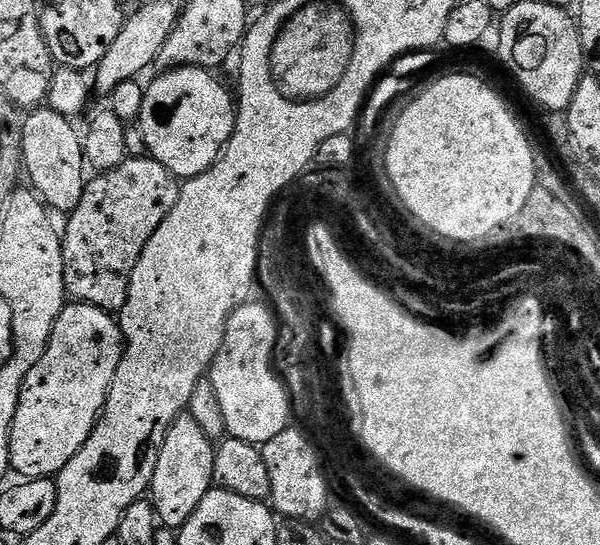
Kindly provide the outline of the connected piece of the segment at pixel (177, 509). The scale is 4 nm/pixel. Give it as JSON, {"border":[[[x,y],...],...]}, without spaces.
{"border":[[[187,413],[179,415],[168,426],[162,449],[158,453],[158,465],[154,465],[154,477],[150,488],[150,502],[156,518],[165,528],[179,529],[190,521],[194,509],[202,505],[202,497],[214,487],[214,461],[217,448],[213,440],[202,433],[198,421]]]}

